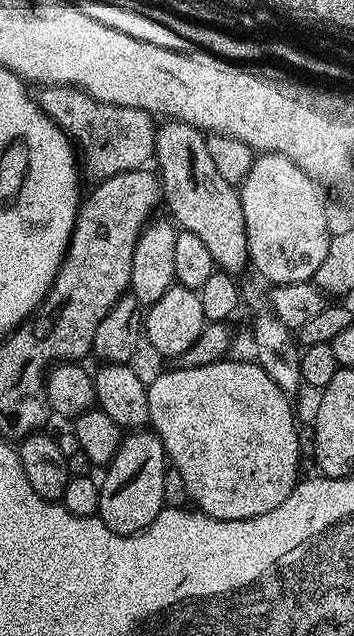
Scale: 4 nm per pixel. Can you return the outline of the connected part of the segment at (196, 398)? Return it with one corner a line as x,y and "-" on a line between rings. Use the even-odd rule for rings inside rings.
226,358
217,360
211,365
196,366
194,369
185,369
173,366
170,372
161,372
152,381
147,384
147,406
149,407
149,424
152,431
156,433
162,443
165,444
165,450
172,467
183,474
183,482
189,491
189,500
192,501
200,511
206,516
213,516
216,520
250,520
259,514
267,514
275,510
285,499
293,493
295,487
294,481
285,480
285,472
293,476
297,472
297,459
301,456
301,444
297,441
298,421
295,419
294,405
290,397
255,362
249,364
245,360
232,360

